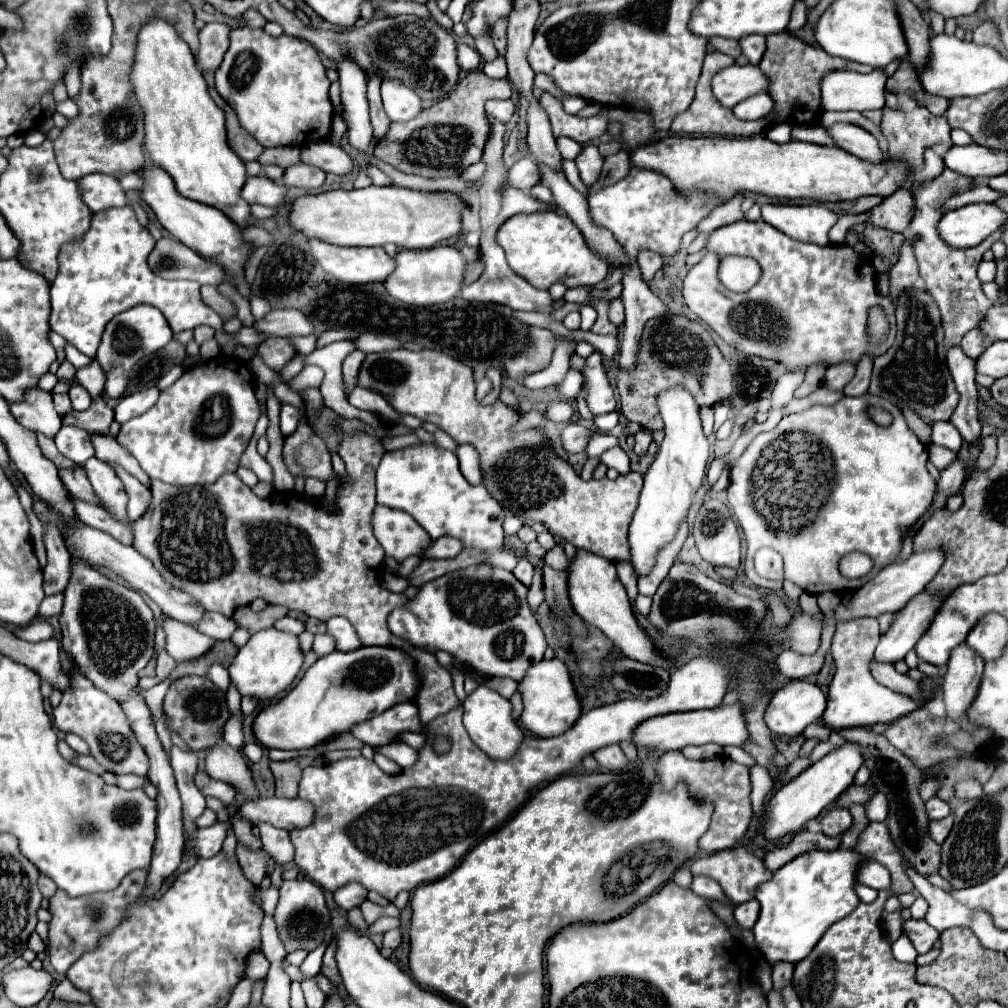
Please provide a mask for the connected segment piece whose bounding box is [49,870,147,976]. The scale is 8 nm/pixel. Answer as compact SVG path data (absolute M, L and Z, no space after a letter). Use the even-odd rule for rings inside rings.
M147 870L129 872L119 884L119 888L111 892L91 894L91 896L71 898L61 890L55 892L55 896L49 900L51 902L49 912L53 914L53 920L49 922L49 940L51 940L49 960L59 976L63 976L83 954L95 950L103 940L103 936L107 936L113 928L117 928L123 922L123 918L127 916L129 904L133 904L143 890L145 876L147 876Z

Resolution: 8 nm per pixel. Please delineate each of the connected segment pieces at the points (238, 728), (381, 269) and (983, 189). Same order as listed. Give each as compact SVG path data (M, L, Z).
M231 716L224 726L225 741L236 748L244 745L244 734L239 716Z
M309 240L321 268L347 284L383 282L395 270L395 258L383 248L341 248L321 240Z
M977 186L977 188L973 188L973 190L967 190L967 192L959 194L959 196L953 196L951 200L947 200L947 204L943 204L943 212L949 212L949 210L959 208L959 206L965 206L965 204L993 202L993 200L997 200L999 196L1003 196L1003 194L991 190L989 186Z

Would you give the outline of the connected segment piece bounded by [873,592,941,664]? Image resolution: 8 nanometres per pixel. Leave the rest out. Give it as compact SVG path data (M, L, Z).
M921 592L911 598L911 602L895 616L895 622L891 624L889 632L881 636L873 654L873 662L895 664L897 660L903 660L905 654L913 650L917 640L929 628L939 606L939 596L931 596L927 592Z

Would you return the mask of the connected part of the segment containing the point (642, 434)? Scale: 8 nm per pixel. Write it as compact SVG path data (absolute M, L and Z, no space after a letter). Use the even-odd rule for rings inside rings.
M639 430L639 432L635 434L635 446L633 446L633 452L635 452L637 456L643 456L643 454L647 452L647 448L649 448L651 442L653 442L653 434L651 434L649 430Z

